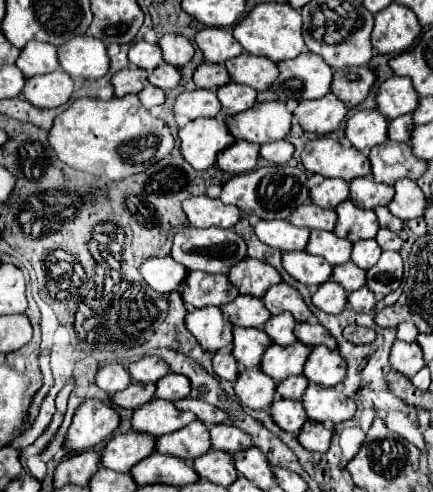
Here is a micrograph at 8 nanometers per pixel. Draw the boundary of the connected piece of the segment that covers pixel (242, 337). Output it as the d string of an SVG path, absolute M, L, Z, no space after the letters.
M259 328L233 330L233 356L247 369L260 369L261 354L271 346L271 338Z

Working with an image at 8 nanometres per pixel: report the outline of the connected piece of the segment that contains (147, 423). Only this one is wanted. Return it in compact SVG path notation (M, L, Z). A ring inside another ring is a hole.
M153 398L145 406L137 408L131 418L131 426L137 432L147 432L153 436L163 436L181 430L189 422L193 422L193 414L177 410L171 400Z

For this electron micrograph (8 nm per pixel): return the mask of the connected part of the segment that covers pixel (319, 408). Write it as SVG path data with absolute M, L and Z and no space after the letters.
M309 384L301 398L307 418L325 424L339 424L353 418L357 404L349 398L339 386L325 388L317 384Z

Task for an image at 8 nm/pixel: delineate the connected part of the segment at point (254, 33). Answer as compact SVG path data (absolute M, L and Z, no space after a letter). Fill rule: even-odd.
M267 2L267 4L257 4L233 30L233 36L237 42L249 52L257 56L267 56L273 62L297 58L301 52L305 52L305 40L301 34L301 14L293 10L289 4L277 4L277 2ZM263 50L279 50L279 60L277 54L267 54Z

